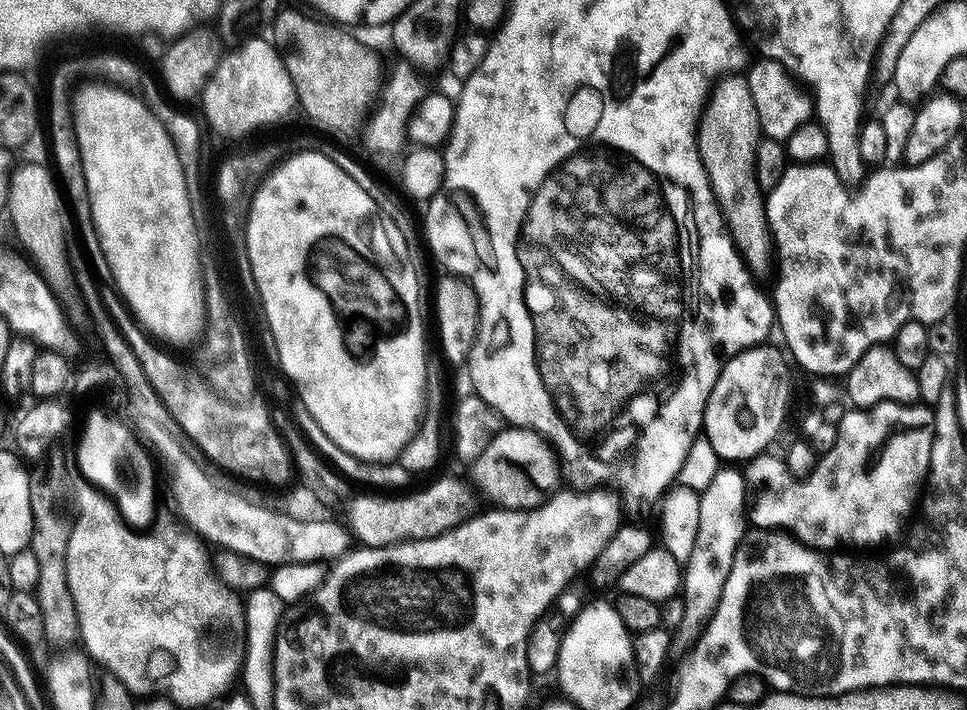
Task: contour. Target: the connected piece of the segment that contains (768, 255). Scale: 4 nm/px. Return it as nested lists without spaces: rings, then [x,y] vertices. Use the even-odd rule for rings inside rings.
[[[747,75],[727,76],[717,79],[711,89],[700,114],[696,145],[716,204],[724,215],[728,235],[732,237],[748,271],[753,277],[761,278],[774,268],[774,241],[772,227],[768,224],[766,192],[758,186],[756,177],[756,147],[760,144],[762,133]]]

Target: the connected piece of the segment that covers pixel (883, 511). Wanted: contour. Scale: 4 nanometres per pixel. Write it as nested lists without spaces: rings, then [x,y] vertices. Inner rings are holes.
[[[882,402],[881,404],[875,404],[874,407],[869,408],[867,410],[848,410],[848,411],[845,411],[844,417],[842,418],[842,422],[840,424],[836,425],[837,440],[834,442],[833,448],[831,450],[829,450],[829,452],[825,453],[824,455],[821,455],[819,457],[819,459],[817,459],[816,469],[813,472],[811,472],[811,474],[807,477],[807,479],[799,481],[799,484],[798,484],[796,477],[787,475],[787,476],[783,477],[782,482],[760,482],[760,483],[757,483],[757,484],[760,484],[756,488],[757,496],[756,496],[756,492],[755,492],[754,499],[751,501],[751,504],[750,504],[751,523],[753,520],[753,522],[754,522],[753,525],[755,525],[756,528],[775,528],[777,530],[788,531],[788,532],[792,533],[792,535],[795,536],[796,539],[800,540],[803,544],[808,545],[809,548],[819,548],[821,550],[836,550],[836,549],[839,549],[839,548],[836,548],[839,546],[839,544],[857,544],[857,546],[860,547],[857,549],[864,550],[864,549],[867,549],[867,548],[864,548],[867,546],[867,544],[880,544],[883,542],[883,540],[894,539],[895,536],[898,535],[900,531],[902,531],[901,533],[903,533],[905,531],[906,525],[909,523],[908,515],[910,515],[911,512],[914,512],[914,509],[917,507],[918,497],[921,495],[921,492],[922,492],[922,485],[925,483],[926,477],[928,475],[928,467],[930,466],[930,446],[932,445],[932,427],[934,426],[934,418],[935,417],[936,417],[935,411],[933,411],[933,409],[931,407],[929,407],[929,405],[927,405],[923,402],[913,402],[910,404],[899,404],[898,402]],[[797,484],[798,484],[798,487],[800,487],[801,490],[804,491],[804,524],[800,520],[791,520],[791,518],[788,516],[776,516],[776,508],[782,507],[784,504],[784,499],[786,499],[788,496],[788,488],[792,488],[794,486],[797,487]]]

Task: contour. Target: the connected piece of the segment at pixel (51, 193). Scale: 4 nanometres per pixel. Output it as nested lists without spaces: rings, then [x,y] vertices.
[[[24,164],[21,168],[19,165],[8,182],[6,211],[12,219],[12,228],[20,239],[19,247],[26,253],[36,271],[42,274],[52,292],[61,294],[68,287],[71,289],[74,281],[72,269],[69,268],[70,250],[64,245],[66,204],[57,177],[49,172],[40,164]]]

